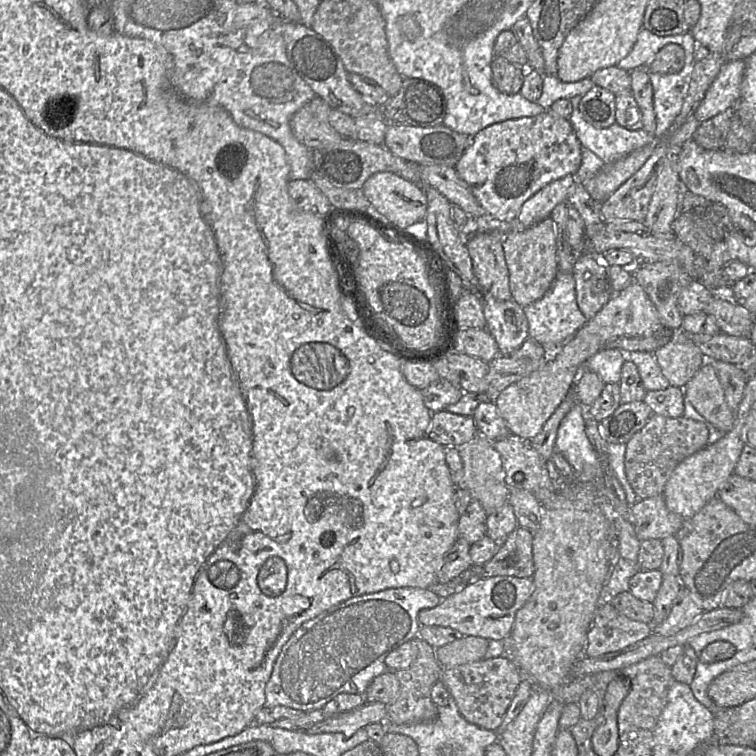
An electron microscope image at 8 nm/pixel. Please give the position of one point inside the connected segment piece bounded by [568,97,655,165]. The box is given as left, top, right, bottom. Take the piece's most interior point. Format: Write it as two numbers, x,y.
614,142

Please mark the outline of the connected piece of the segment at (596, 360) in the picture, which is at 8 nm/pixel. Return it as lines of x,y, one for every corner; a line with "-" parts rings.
601,348
583,364
586,370
595,372
604,383
619,383
625,352
617,348

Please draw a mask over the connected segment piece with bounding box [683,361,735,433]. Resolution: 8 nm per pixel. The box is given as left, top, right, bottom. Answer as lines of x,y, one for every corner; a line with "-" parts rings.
709,361
702,364
683,391
684,399
716,429
722,433
732,429
735,412
728,407
719,378

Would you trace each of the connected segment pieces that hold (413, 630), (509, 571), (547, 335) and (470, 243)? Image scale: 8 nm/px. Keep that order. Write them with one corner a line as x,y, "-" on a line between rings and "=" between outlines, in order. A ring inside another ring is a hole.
412,587
390,588
375,593
352,597
348,600
345,600
330,607
328,610
324,611
317,617
303,623
297,628
297,630
293,633
288,642
284,645
274,664
271,677
267,682
265,689
265,706
282,705
302,711
321,710
330,700
332,700
334,697
341,693
363,695
365,690
375,677
388,671
388,668
385,664
385,658
387,657
387,655
396,648
398,648
400,645
411,641
416,637
419,637
419,630
421,627
423,627
418,621
419,612
424,609
436,607
441,602
441,600
442,598
440,598
432,590
429,589
=
517,527
499,545
497,553
480,568
480,577
514,576
532,578
533,533
=
562,271
541,299
524,307
524,313
529,326
529,338
541,343
549,352
556,351
588,322
577,304
572,273
=
487,231
466,238
466,247
478,287
500,301
512,299
503,250
504,236
498,232

